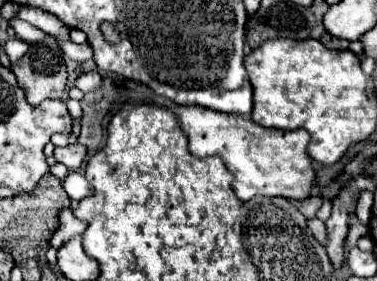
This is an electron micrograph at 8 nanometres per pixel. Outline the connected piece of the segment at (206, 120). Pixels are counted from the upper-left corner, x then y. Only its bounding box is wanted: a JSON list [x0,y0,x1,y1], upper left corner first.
[174,107,316,201]

